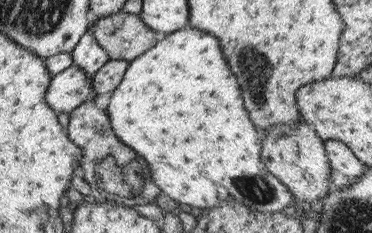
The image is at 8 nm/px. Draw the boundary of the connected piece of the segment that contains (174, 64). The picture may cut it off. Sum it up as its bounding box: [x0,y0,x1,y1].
[104,26,294,212]

